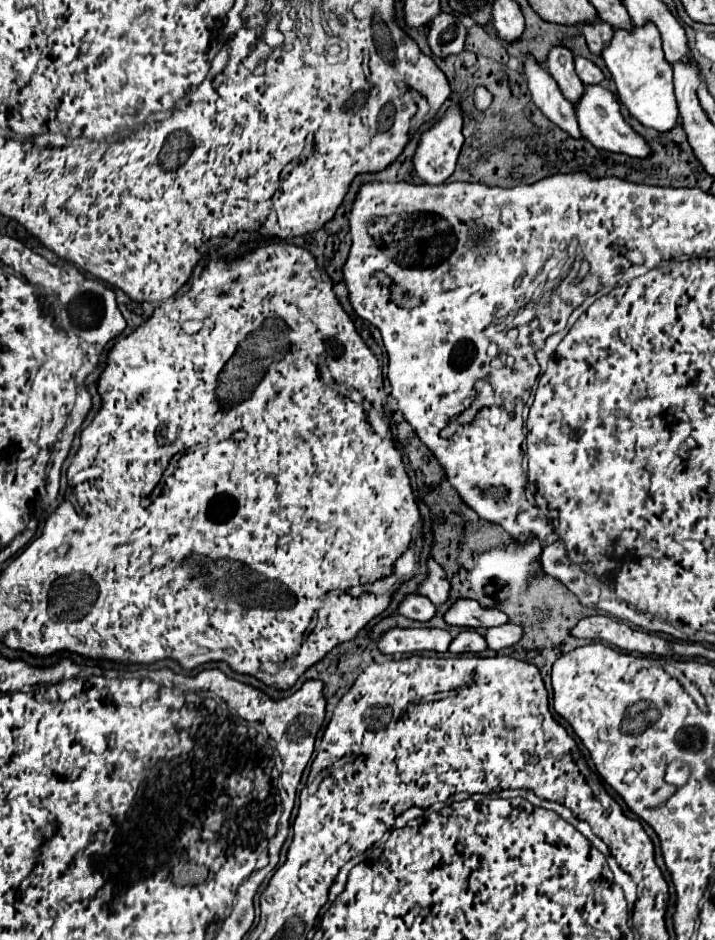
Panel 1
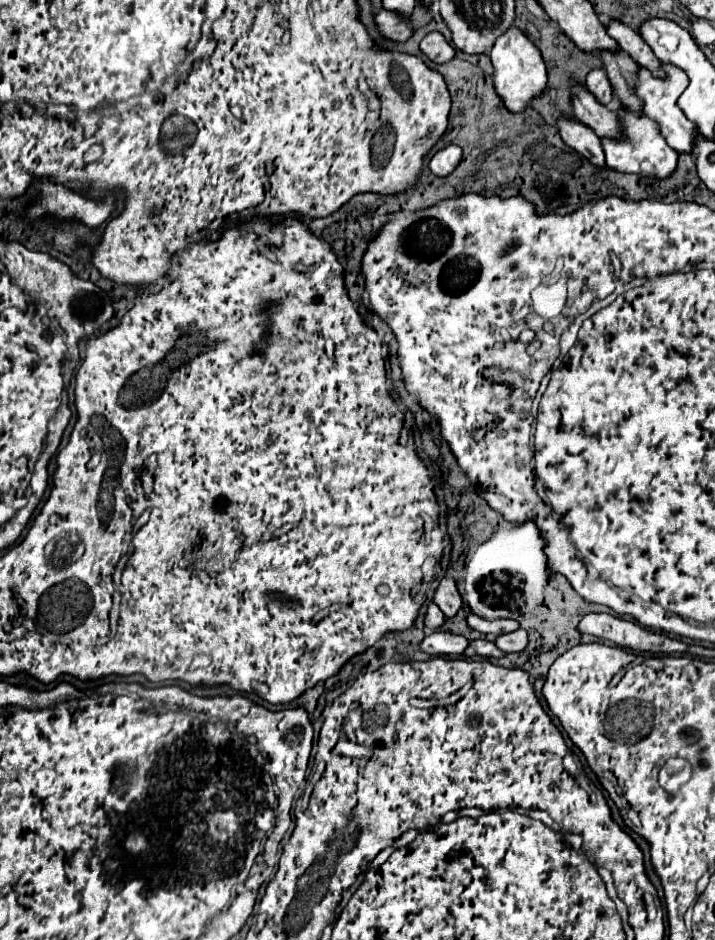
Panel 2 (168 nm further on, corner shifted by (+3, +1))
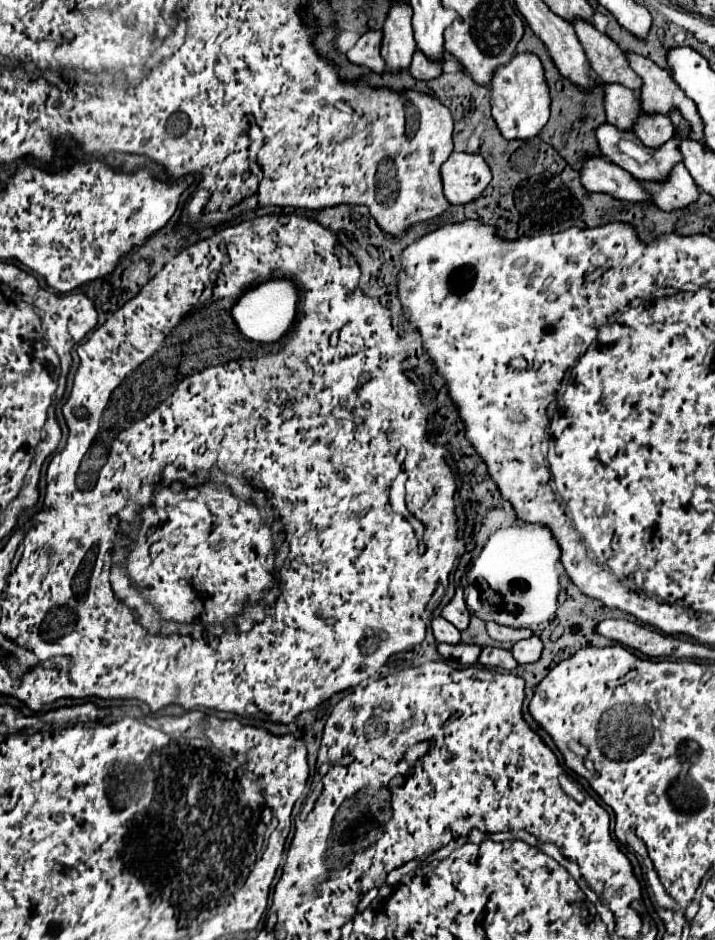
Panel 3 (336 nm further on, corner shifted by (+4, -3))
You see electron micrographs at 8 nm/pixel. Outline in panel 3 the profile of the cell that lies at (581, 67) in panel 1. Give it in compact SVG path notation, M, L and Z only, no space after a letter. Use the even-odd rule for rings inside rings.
M604 84L604 110L606 120L618 128L632 130L634 126L634 100L638 96L622 84Z

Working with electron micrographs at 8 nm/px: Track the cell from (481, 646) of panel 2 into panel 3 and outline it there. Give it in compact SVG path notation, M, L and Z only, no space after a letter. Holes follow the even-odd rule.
M482 648L480 656L478 656L478 664L486 666L486 668L504 668L504 670L512 670L518 666L518 662L512 658L510 650L504 648Z

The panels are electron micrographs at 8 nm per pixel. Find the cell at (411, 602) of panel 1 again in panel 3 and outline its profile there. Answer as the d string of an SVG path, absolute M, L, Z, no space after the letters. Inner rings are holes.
M436 616L432 620L432 632L436 636L436 642L446 642L446 644L458 644L460 642L460 630L454 628L442 616Z

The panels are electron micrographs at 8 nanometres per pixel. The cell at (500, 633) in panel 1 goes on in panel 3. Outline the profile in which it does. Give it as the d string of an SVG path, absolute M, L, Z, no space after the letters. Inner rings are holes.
M530 636L526 640L518 640L512 644L512 656L516 658L518 664L528 664L528 662L536 662L542 654L542 642L536 636Z

